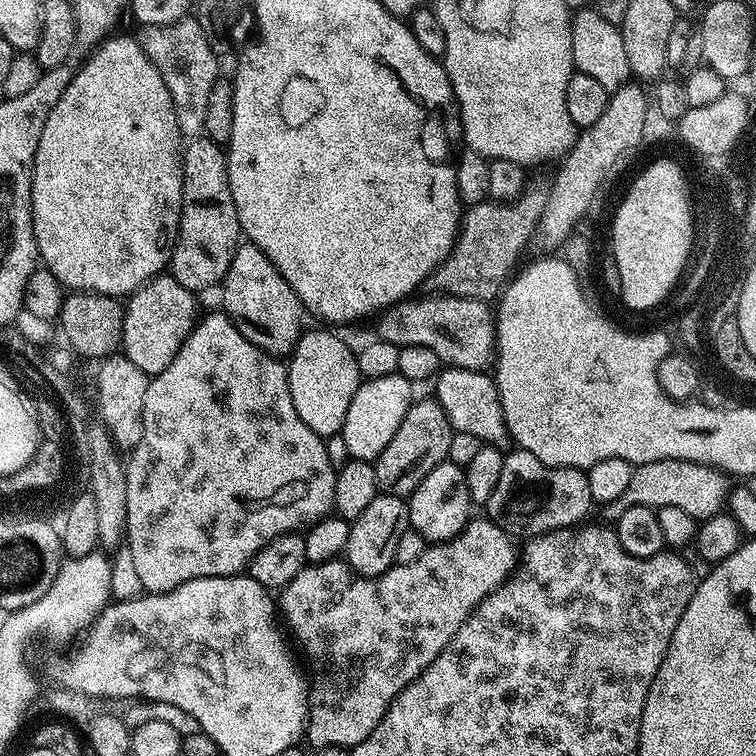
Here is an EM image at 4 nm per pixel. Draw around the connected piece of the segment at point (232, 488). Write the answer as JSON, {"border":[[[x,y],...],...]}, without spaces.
{"border":[[[223,311],[212,312],[205,320],[203,317],[178,350],[174,362],[170,362],[166,370],[149,379],[146,406],[142,406],[142,422],[142,442],[131,449],[129,456],[132,457],[127,457],[126,460],[126,546],[130,554],[134,554],[134,566],[138,569],[138,578],[142,578],[145,593],[169,592],[194,578],[243,573],[254,554],[258,554],[258,550],[262,550],[266,542],[287,532],[307,530],[333,511],[334,482],[338,470],[326,454],[325,437],[314,434],[314,430],[310,430],[310,426],[306,426],[306,422],[298,418],[298,410],[294,410],[285,361],[254,346],[254,342],[247,340]]]}

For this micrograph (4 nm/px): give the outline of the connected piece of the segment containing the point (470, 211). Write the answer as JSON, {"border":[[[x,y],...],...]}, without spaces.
{"border":[[[525,202],[473,204],[463,213],[456,244],[430,277],[437,293],[492,302],[503,293],[520,250],[538,226],[537,209]]]}

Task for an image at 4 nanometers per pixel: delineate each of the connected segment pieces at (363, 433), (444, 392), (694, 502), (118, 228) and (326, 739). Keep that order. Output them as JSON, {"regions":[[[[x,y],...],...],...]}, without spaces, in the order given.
{"regions":[[[[383,376],[373,380],[365,379],[360,389],[354,394],[354,402],[350,402],[350,410],[346,410],[346,422],[343,435],[346,438],[346,450],[354,460],[374,462],[386,450],[390,438],[402,426],[402,418],[406,418],[406,410],[410,410],[414,399],[413,381],[405,376]]],[[[445,367],[435,377],[435,384],[434,399],[440,403],[442,410],[446,410],[446,418],[455,431],[474,434],[474,438],[478,438],[484,446],[504,446],[504,443],[509,443],[498,386],[487,371],[475,372],[465,368]]],[[[685,460],[646,462],[633,467],[630,474],[630,486],[626,486],[626,494],[622,494],[618,503],[607,505],[606,512],[609,512],[609,517],[615,518],[619,516],[621,508],[630,506],[650,506],[654,509],[662,506],[679,506],[697,522],[703,522],[712,516],[721,515],[729,491],[729,477],[720,469],[711,468],[708,464]]],[[[116,34],[105,40],[85,59],[89,60],[80,69],[75,69],[70,86],[66,86],[62,98],[58,98],[46,118],[46,126],[38,142],[36,160],[32,164],[32,229],[36,235],[36,250],[43,267],[50,269],[54,278],[58,278],[65,289],[124,298],[169,267],[172,247],[176,244],[176,235],[180,233],[184,165],[182,133],[176,121],[170,90],[166,90],[166,82],[162,82],[162,74],[158,74],[154,62],[146,58],[139,39],[132,37],[131,40],[128,36],[120,35]]],[[[487,518],[469,519],[468,525],[454,538],[443,540],[441,544],[432,544],[425,552],[417,554],[413,560],[397,562],[391,568],[387,568],[381,576],[357,576],[343,559],[337,558],[327,560],[321,564],[308,564],[298,574],[298,578],[294,578],[294,582],[290,582],[282,589],[278,596],[278,608],[282,613],[283,623],[288,623],[287,631],[296,635],[298,643],[304,647],[304,652],[308,655],[308,660],[312,663],[312,676],[310,672],[310,691],[308,694],[308,727],[306,729],[307,743],[312,743],[316,750],[321,748],[347,748],[349,750],[361,744],[374,730],[374,726],[378,726],[378,722],[384,717],[384,711],[392,705],[392,699],[397,696],[410,681],[415,680],[420,675],[422,669],[434,662],[434,658],[440,653],[444,647],[450,642],[450,638],[464,624],[466,617],[488,597],[489,593],[510,576],[518,562],[518,548],[515,548],[513,537],[499,528],[495,522]]]]}

